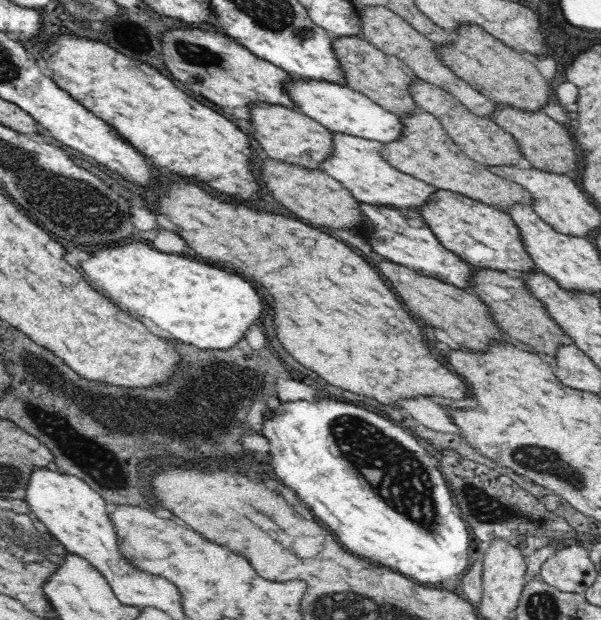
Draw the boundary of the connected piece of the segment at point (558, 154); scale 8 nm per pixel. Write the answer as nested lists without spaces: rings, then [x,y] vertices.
[[[495,102],[491,119],[514,136],[526,165],[552,174],[568,176],[579,168],[577,164],[579,154],[577,154],[576,144],[571,140],[569,132],[543,111],[525,111]]]

